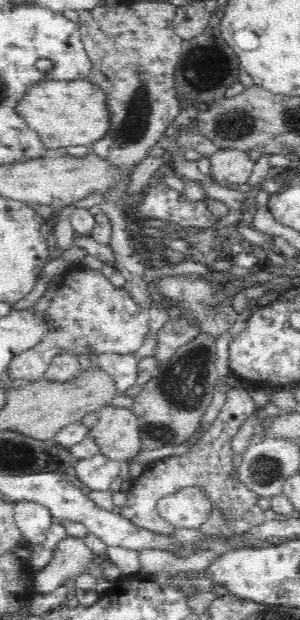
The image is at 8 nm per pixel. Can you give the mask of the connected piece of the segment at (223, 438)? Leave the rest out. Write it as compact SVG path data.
M234 392L228 396L209 431L191 451L179 456L165 457L158 462L153 461L138 478L132 479L130 488L125 491L127 501L120 515L141 527L173 534L179 531L180 527L163 518L157 505L168 495L176 494L185 488L196 487L209 503L208 514L205 514L204 522L196 527L197 531L223 537L243 536L255 527L265 524L270 518L270 513L261 509L259 505L263 496L251 490L241 480L241 474L237 472L240 457L232 445L243 420L255 410L255 402L247 392Z

